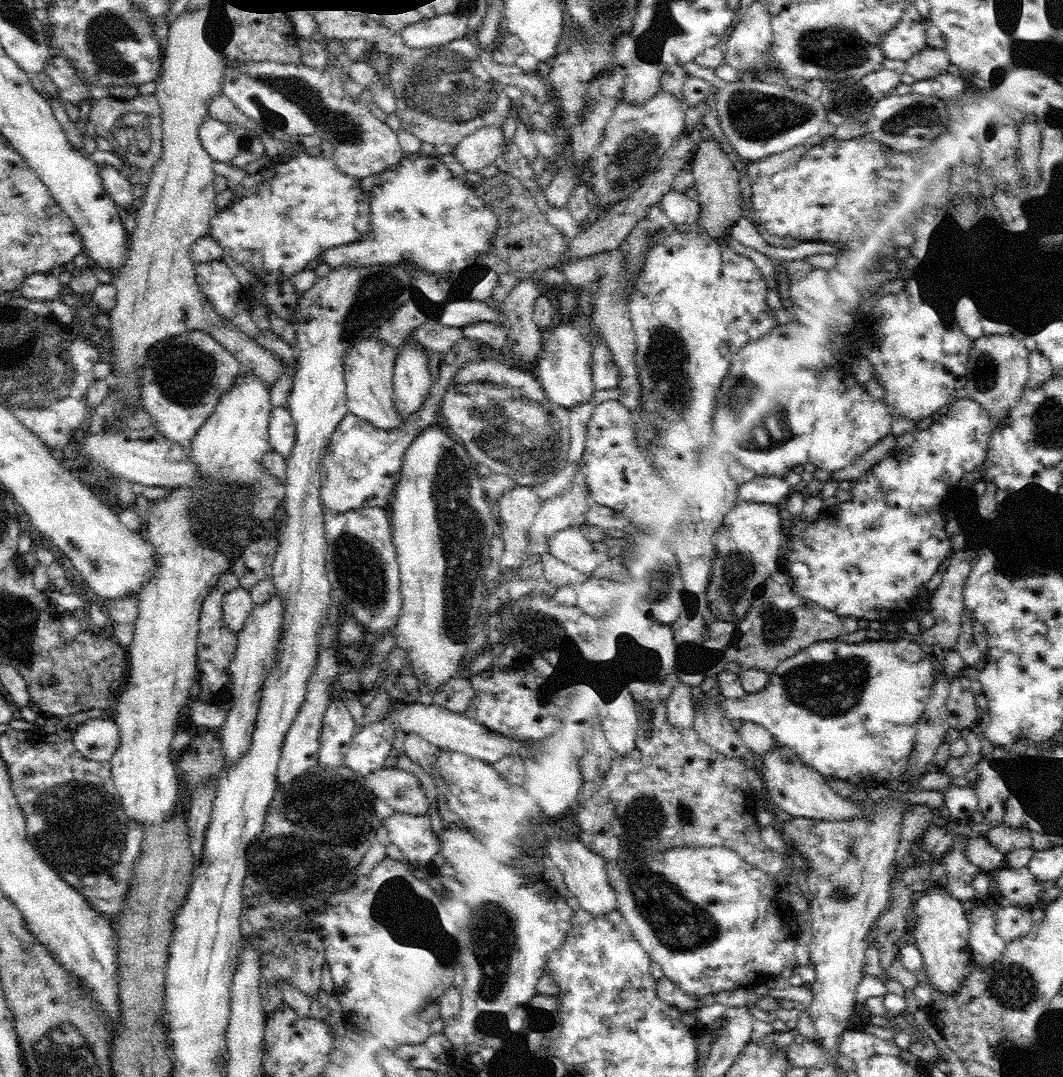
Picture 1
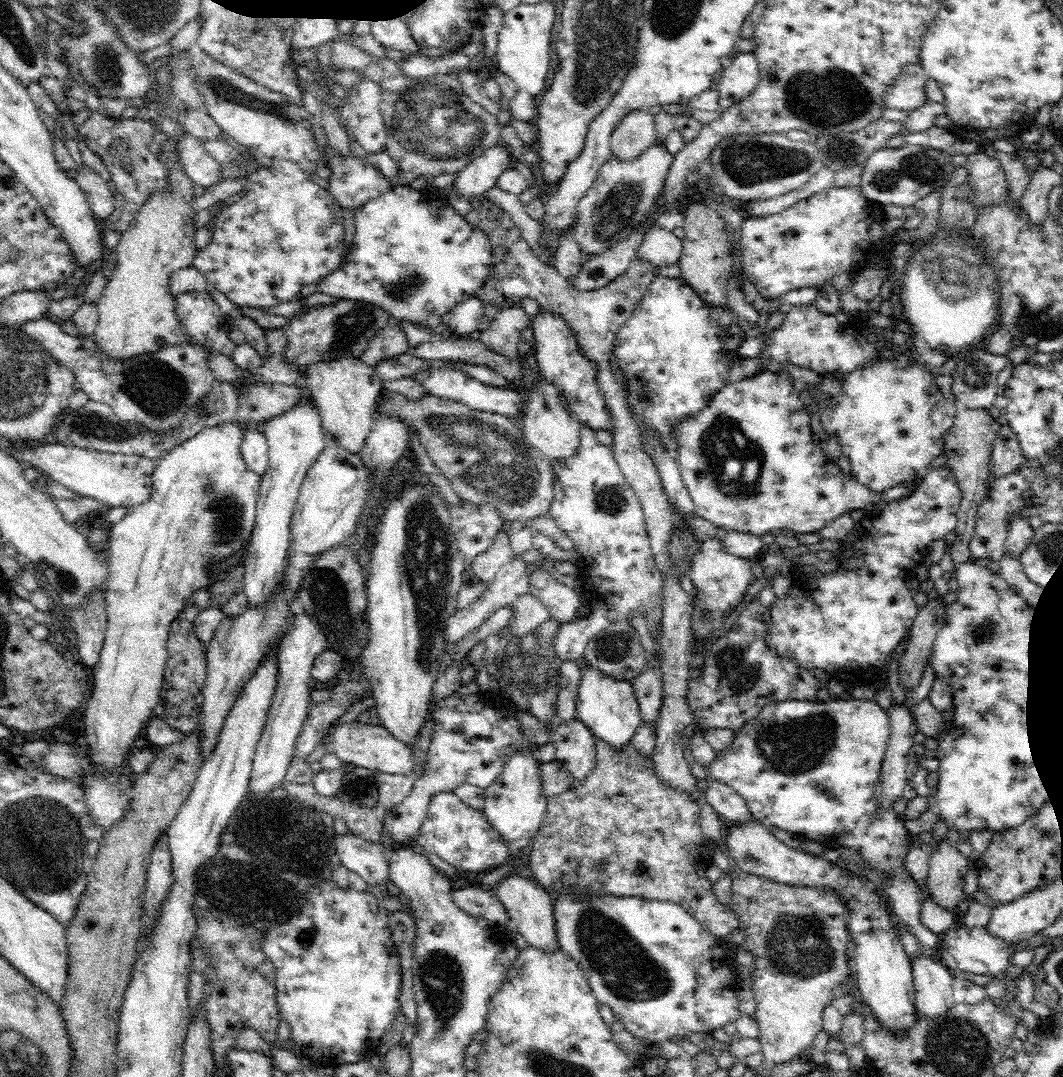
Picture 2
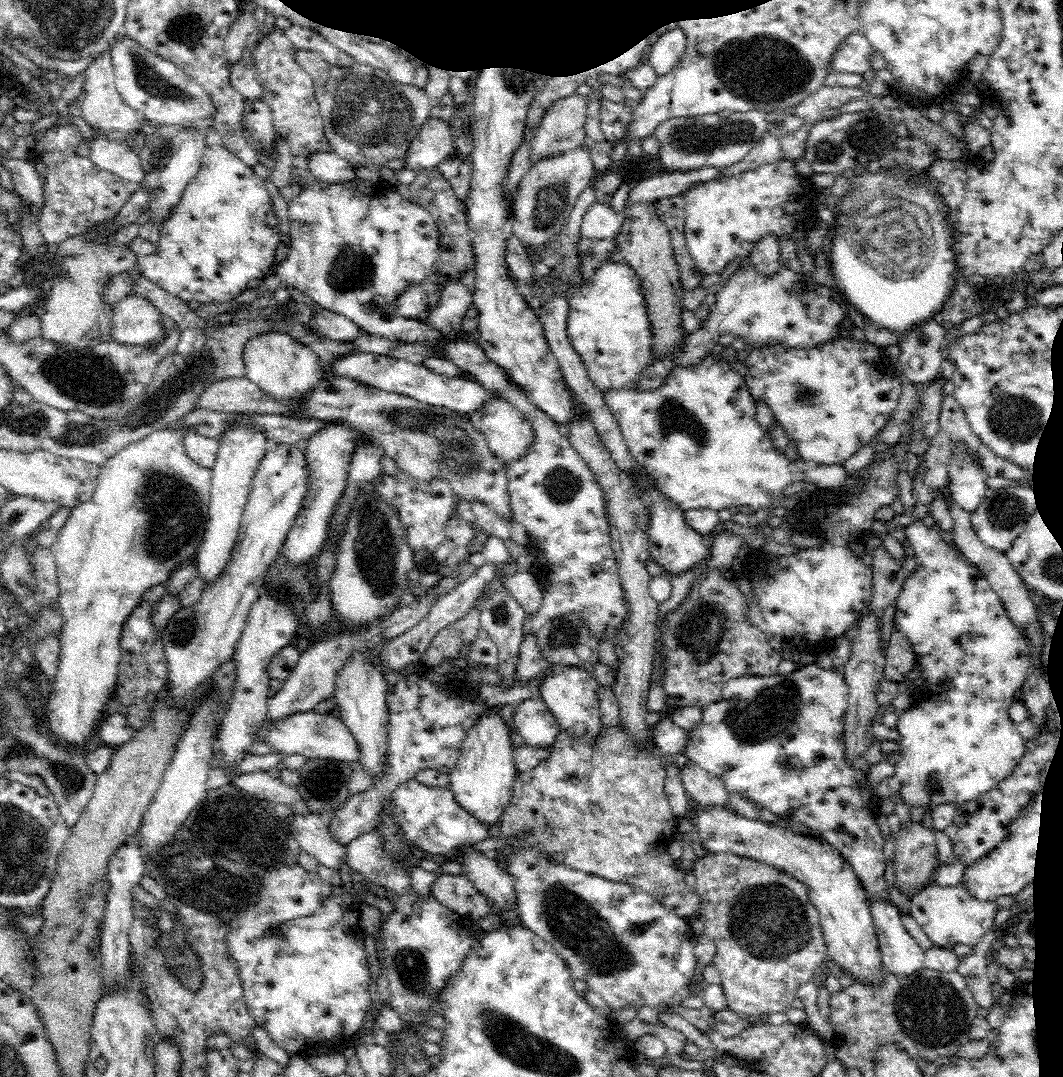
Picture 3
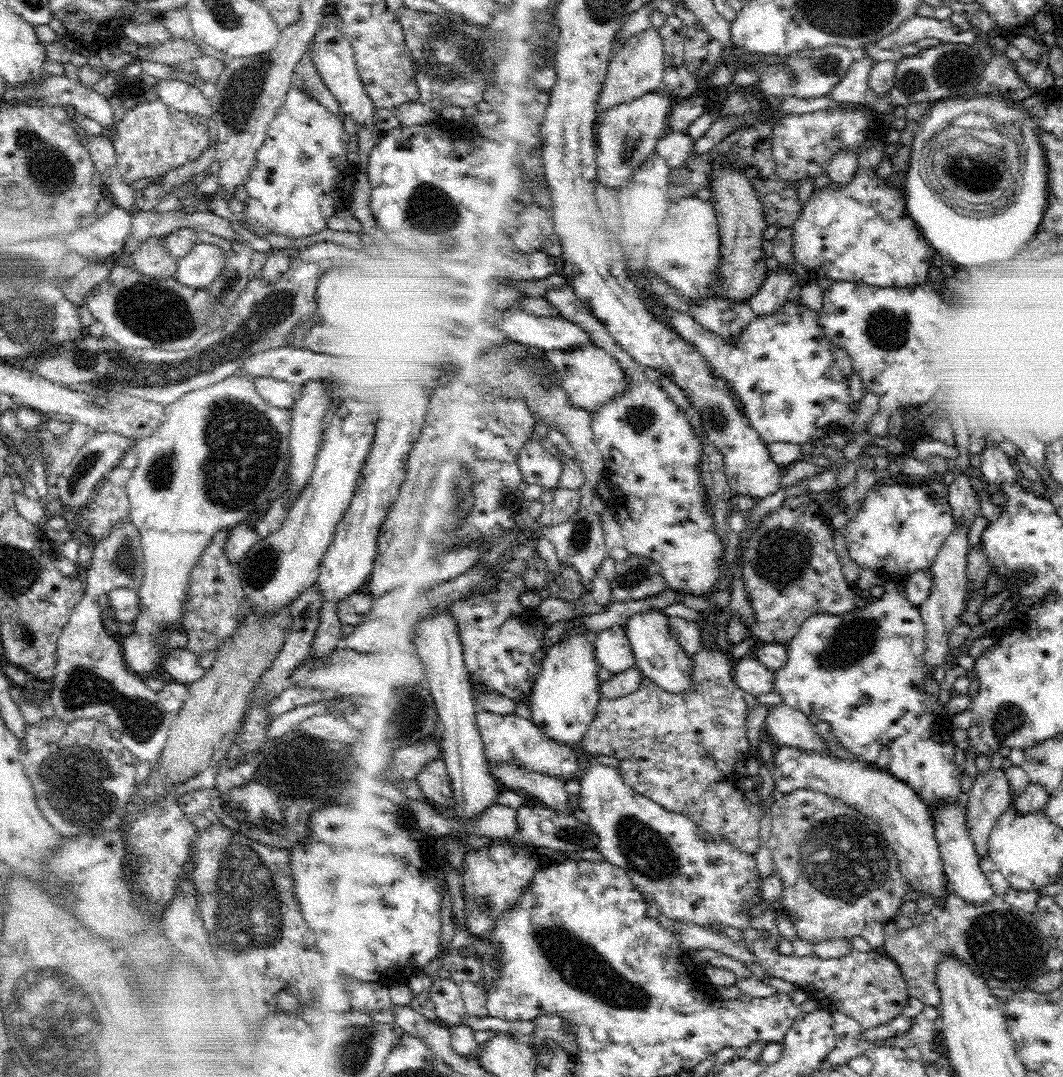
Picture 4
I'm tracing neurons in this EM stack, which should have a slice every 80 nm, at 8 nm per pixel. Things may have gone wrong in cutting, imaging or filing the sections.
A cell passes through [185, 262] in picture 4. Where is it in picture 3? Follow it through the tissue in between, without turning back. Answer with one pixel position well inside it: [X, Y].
[136, 320]

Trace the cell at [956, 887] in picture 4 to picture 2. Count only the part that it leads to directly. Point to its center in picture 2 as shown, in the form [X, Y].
[933, 982]

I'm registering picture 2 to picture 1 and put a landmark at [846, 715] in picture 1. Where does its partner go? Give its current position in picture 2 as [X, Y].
[803, 774]

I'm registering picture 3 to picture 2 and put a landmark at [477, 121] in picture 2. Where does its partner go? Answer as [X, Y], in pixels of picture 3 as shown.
[411, 109]

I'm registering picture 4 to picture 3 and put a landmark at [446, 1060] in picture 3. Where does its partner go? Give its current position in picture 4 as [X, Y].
[518, 991]

